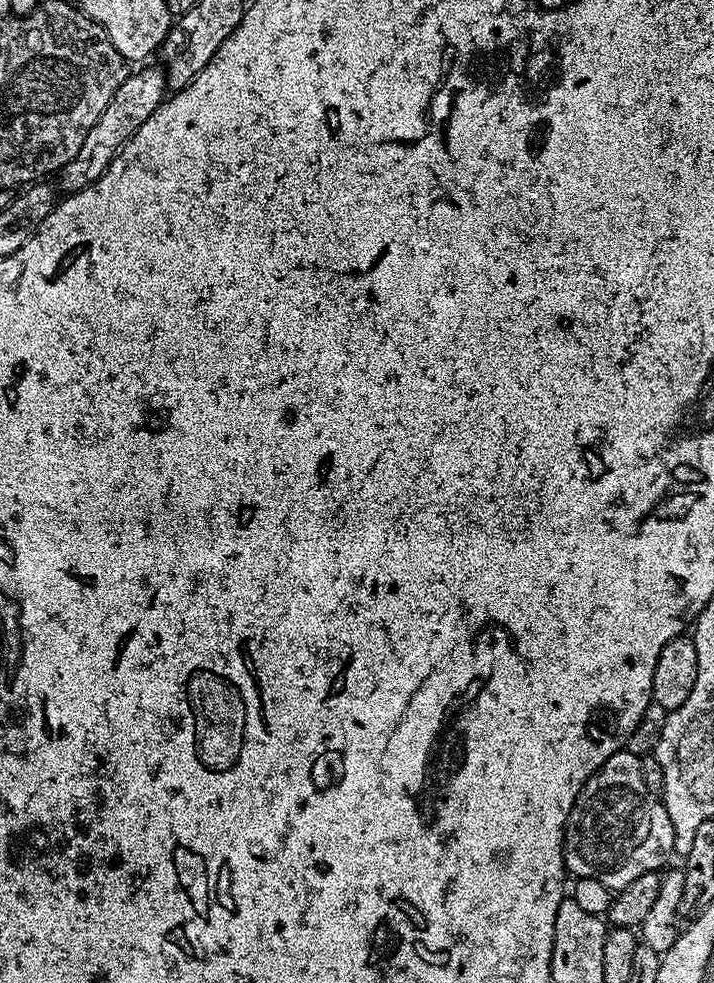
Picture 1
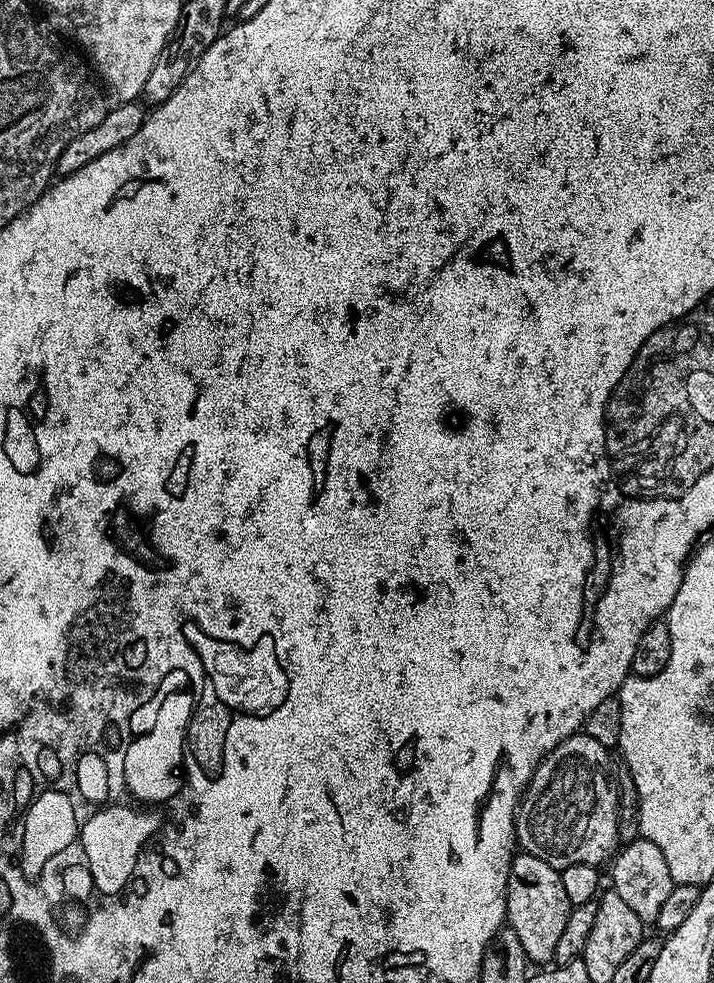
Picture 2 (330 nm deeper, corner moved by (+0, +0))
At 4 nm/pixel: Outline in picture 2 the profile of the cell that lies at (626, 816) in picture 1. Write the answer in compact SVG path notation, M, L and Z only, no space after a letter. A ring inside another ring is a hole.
M577 734L563 740L556 748L555 755L563 756L552 768L548 781L540 788L528 821L523 821L518 832L518 840L523 851L530 856L542 858L550 866L562 869L579 864L604 866L615 857L622 844L620 834L620 790L617 777L612 776L612 756L610 748L594 738Z

